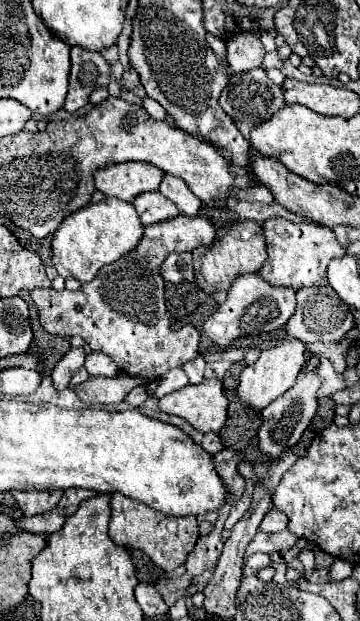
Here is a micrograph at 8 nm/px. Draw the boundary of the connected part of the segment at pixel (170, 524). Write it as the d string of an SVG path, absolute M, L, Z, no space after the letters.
M120 492L112 494L112 518L110 518L110 538L126 548L142 550L150 560L164 572L174 572L186 562L186 556L192 552L198 540L198 520L196 516L166 516L158 510L152 510L146 504L126 498Z

